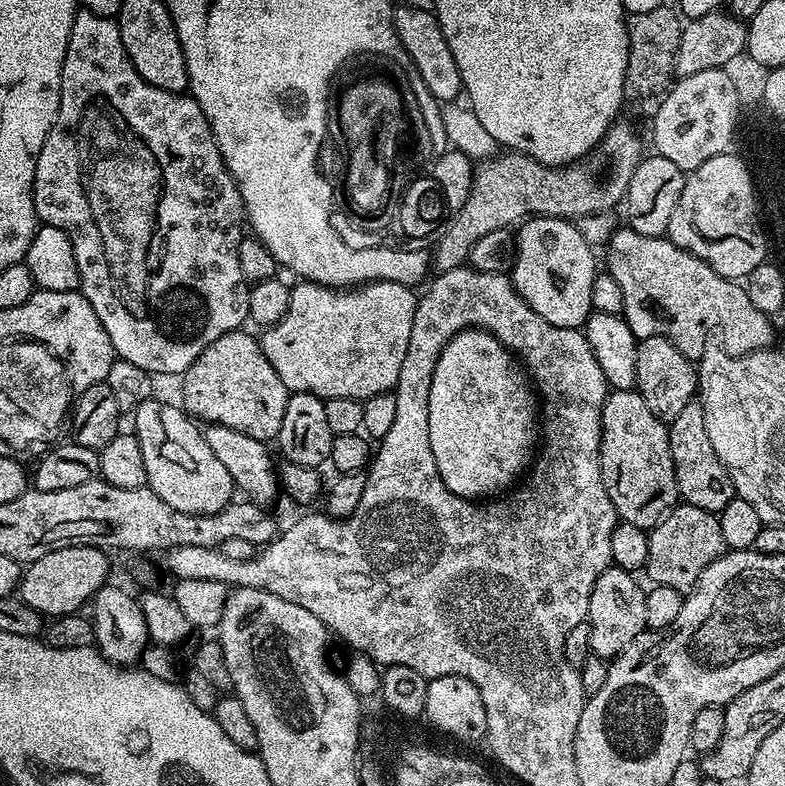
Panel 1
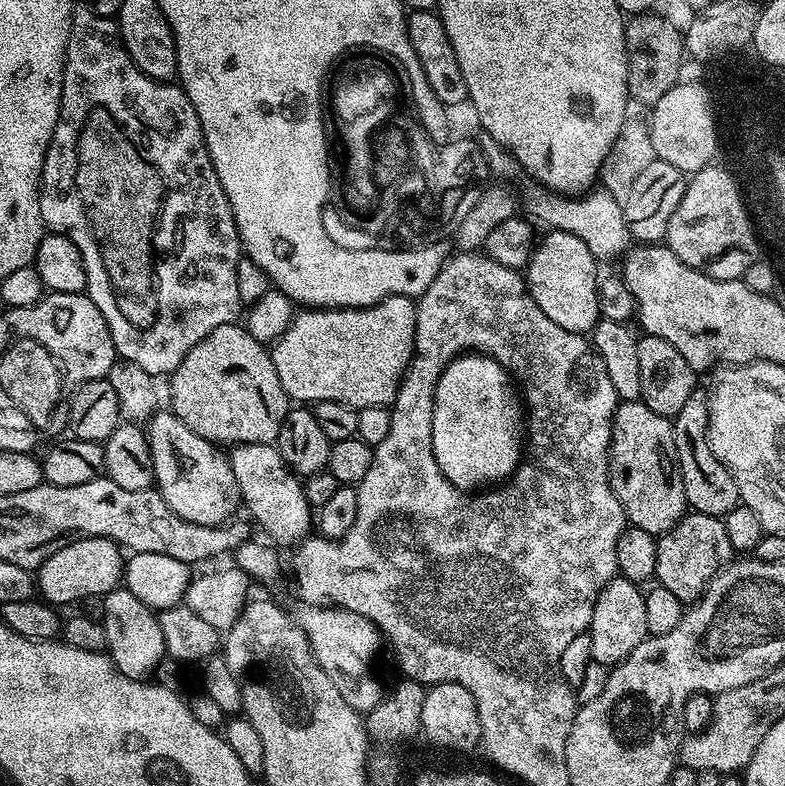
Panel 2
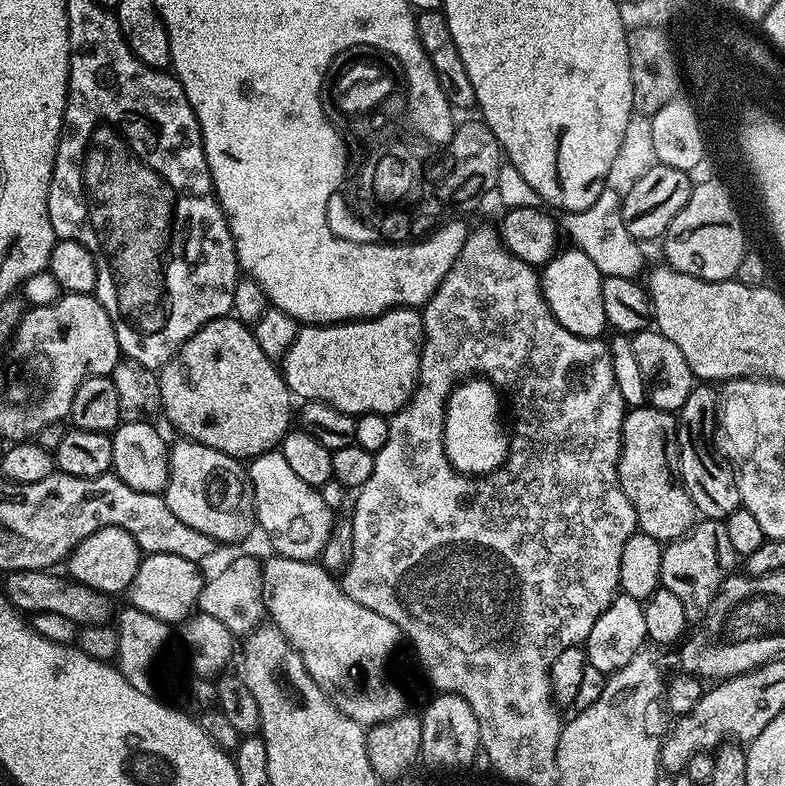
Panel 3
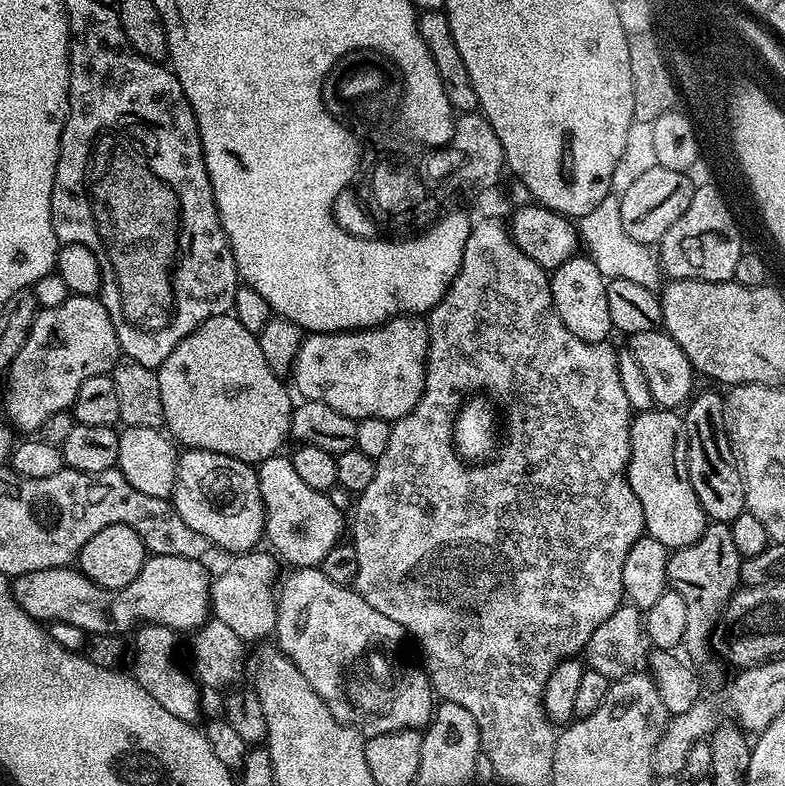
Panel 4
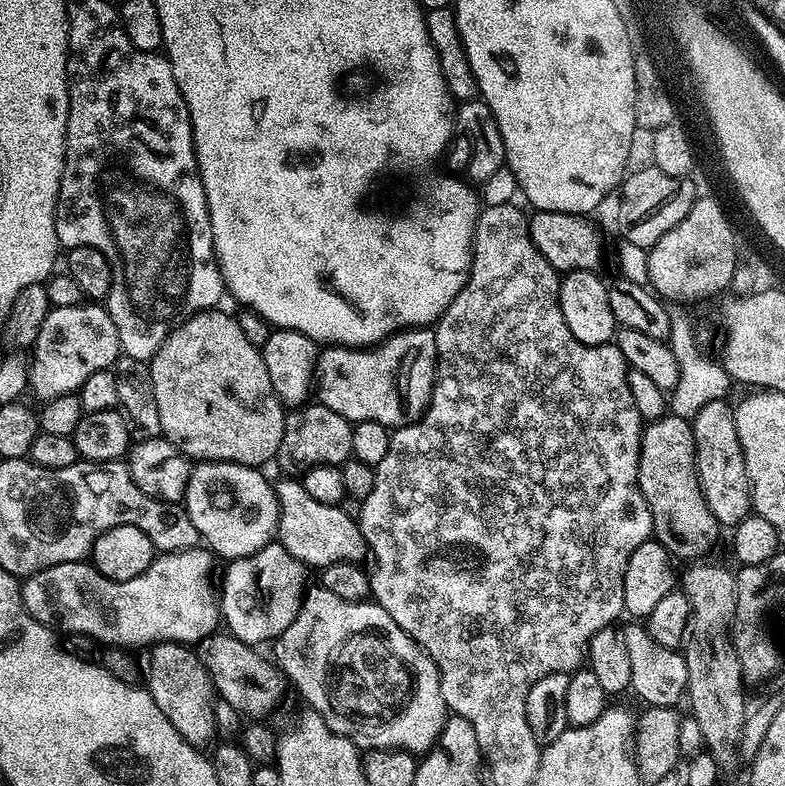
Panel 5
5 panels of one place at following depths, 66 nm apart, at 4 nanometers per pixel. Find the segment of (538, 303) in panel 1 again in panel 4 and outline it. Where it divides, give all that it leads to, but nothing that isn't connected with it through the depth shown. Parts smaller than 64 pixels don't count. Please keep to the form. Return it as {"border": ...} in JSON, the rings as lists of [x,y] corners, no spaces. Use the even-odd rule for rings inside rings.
{"border":[[[577,254],[571,256],[566,262],[562,262],[562,266],[555,268],[550,279],[552,281],[552,301],[566,326],[566,330],[570,330],[570,334],[574,334],[591,344],[605,343],[609,339],[608,335],[613,335],[614,329],[610,318],[610,305],[606,303],[608,281],[600,273],[598,266],[594,266],[594,262],[589,260],[587,255]]]}

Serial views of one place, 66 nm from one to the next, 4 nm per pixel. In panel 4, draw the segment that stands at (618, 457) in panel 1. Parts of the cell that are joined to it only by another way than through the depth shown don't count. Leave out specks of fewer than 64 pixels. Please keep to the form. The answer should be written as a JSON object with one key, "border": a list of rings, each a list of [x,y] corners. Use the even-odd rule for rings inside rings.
{"border":[[[653,407],[650,412],[633,415],[628,485],[642,506],[644,531],[650,538],[658,538],[669,550],[690,546],[702,538],[710,521],[702,510],[702,502],[698,502],[698,494],[694,494],[694,486],[690,486],[688,436],[679,411]]]}

